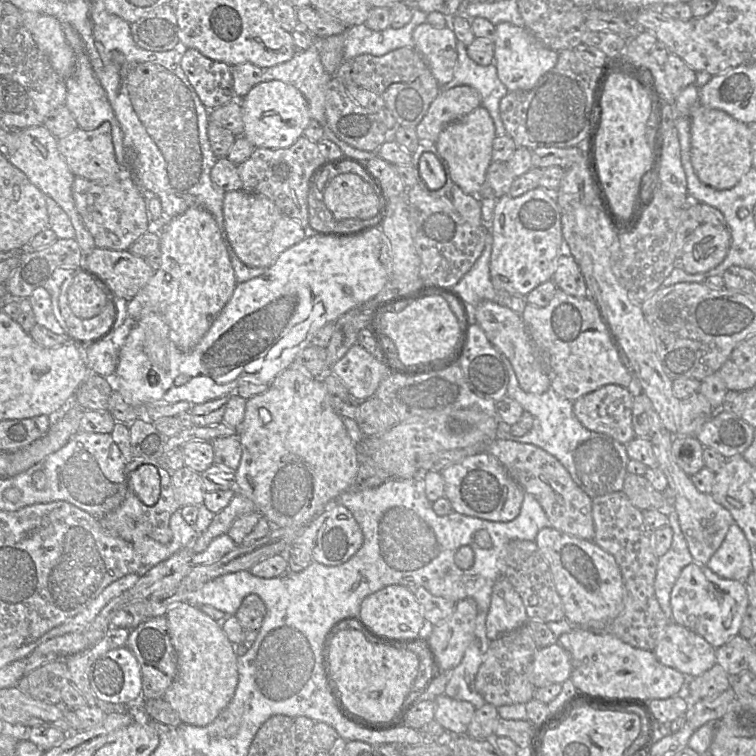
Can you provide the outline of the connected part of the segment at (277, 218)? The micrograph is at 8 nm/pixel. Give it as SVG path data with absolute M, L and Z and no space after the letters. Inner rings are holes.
M243 190L225 193L223 219L222 230L226 242L238 259L249 267L267 269L285 250L308 235L307 229L283 214L271 200Z

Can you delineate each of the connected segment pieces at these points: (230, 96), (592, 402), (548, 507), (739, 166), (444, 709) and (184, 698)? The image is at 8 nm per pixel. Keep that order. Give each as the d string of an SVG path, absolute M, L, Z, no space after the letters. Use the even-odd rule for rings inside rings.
M194 48L182 52L183 72L208 110L238 99L233 92L231 65L212 60Z
M606 385L573 403L573 412L586 429L626 445L636 438L632 423L634 396L619 385Z
M499 439L488 444L485 452L496 457L521 489L538 501L553 528L583 540L593 541L593 499L573 481L570 473L554 456L531 444Z
M701 104L692 107L689 119L692 165L699 180L718 190L734 187L753 167L749 125L733 118L725 111Z
M441 695L435 700L435 720L450 733L467 734L476 708L468 701Z
M179 602L167 610L170 638L177 654L177 675L163 699L169 703L183 723L207 726L229 704L238 684L238 655L221 623L198 608Z

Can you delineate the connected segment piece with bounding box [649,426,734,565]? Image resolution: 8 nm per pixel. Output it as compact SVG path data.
M662 426L651 435L649 440L657 459L657 467L665 474L668 488L675 494L674 509L693 562L706 565L721 546L734 520L730 512L718 504L710 494L700 492L693 484L691 477L676 464L671 453L673 438L674 436Z

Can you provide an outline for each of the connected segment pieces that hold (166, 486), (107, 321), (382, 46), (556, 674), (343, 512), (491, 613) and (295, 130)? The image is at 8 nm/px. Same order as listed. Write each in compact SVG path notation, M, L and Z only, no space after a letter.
M158 464L158 471L161 478L161 494L157 503L153 506L145 505L131 490L131 476L129 478L129 491L123 502L115 510L99 518L99 522L109 533L118 536L123 540L133 543L143 538L151 538L160 543L168 543L172 538L169 528L170 516L180 509L180 504L175 497L172 485L172 472L162 464Z
M66 291L60 293L59 307L68 327L67 335L71 339L82 341L102 339L111 332L117 319L117 310L111 300L99 315L91 319L81 319L73 313Z
M414 6L413 17L410 20L410 22L398 29L390 26L385 30L375 31L370 29L365 23L348 27L344 31L345 35L344 60L354 58L361 54L382 56L398 48L414 47L413 31L419 24L426 22L427 13L421 11L418 7Z
M559 644L536 651L530 666L529 681L536 687L563 684L571 675L571 661L567 651Z
M334 501L308 524L292 546L306 546L311 552L313 561L326 566L338 566L357 553L363 540L362 530L352 513L345 506Z
M505 578L494 585L486 619L486 634L490 641L523 627L528 621L525 606L513 585Z
M262 80L240 99L243 136L255 148L287 148L300 138L311 121L309 105L293 85L280 80Z

